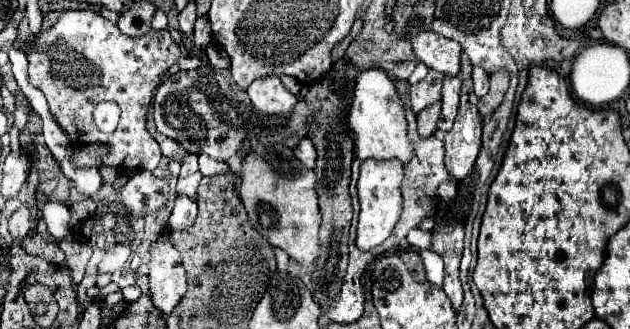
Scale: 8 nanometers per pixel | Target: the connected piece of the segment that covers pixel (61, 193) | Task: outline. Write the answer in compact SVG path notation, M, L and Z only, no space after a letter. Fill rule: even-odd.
M27 131L21 133L21 145L27 147L31 141L37 147L37 155L39 155L39 173L41 173L41 181L37 185L37 191L45 193L49 201L57 201L57 203L65 203L69 197L69 179L61 173L59 163L55 161L55 157L51 155L49 147L43 141L43 135L39 137L31 137Z

